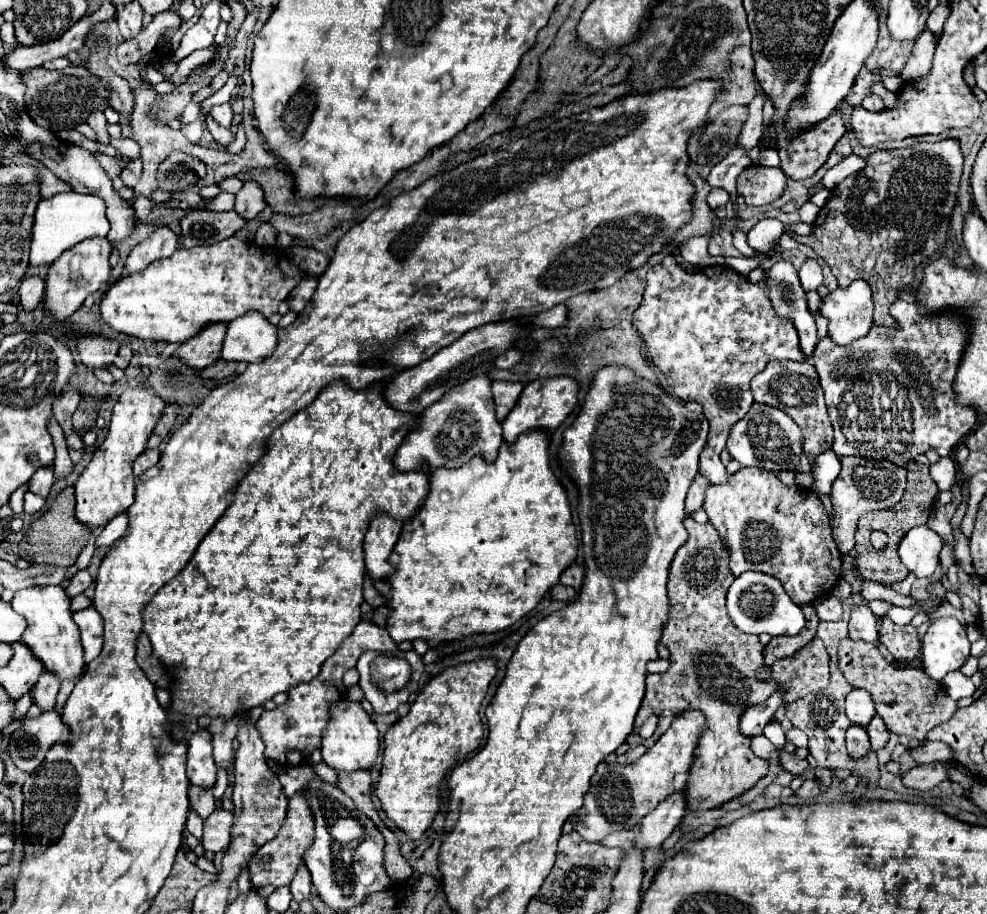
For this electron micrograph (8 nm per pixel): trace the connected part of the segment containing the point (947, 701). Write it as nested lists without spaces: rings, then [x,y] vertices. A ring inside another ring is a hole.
[[[847,637],[839,643],[837,655],[839,655],[839,669],[843,671],[845,679],[855,689],[865,689],[871,693],[877,715],[895,735],[907,735],[911,739],[917,739],[919,743],[925,743],[927,731],[931,731],[935,725],[943,723],[945,719],[951,719],[951,715],[955,715],[955,711],[959,709],[957,703],[945,693],[943,685],[931,681],[919,669],[893,667],[883,659],[879,651],[873,651],[871,643],[853,641]]]

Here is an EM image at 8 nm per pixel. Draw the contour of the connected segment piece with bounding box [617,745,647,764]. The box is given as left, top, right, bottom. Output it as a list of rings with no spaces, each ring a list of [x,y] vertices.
[[[639,745],[635,748],[630,748],[625,754],[617,757],[617,762],[620,764],[630,764],[635,762],[639,757],[644,755],[647,748],[643,745]]]

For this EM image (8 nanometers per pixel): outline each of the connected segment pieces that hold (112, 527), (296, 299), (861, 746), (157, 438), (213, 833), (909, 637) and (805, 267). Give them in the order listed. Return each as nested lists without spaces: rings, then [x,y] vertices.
[[[123,513],[123,515],[117,515],[115,519],[111,519],[109,523],[107,523],[107,527],[101,531],[101,535],[95,539],[95,545],[97,547],[109,547],[109,545],[113,545],[119,537],[123,537],[123,533],[127,531],[127,527],[129,527],[129,519],[127,519],[127,513]]]
[[[307,277],[307,279],[303,279],[303,281],[299,283],[299,287],[291,293],[289,309],[299,315],[299,313],[303,311],[303,307],[309,303],[309,299],[311,299],[315,287],[317,287],[317,277]]]
[[[851,725],[847,729],[847,753],[851,757],[865,757],[869,753],[869,739],[867,739],[867,731],[865,727],[859,725]]]
[[[167,405],[167,407],[163,409],[161,419],[159,419],[157,427],[153,429],[149,441],[147,441],[147,449],[155,449],[155,447],[159,447],[161,441],[171,433],[173,423],[175,423],[175,411],[177,411],[177,405]]]
[[[215,809],[203,821],[201,845],[205,847],[205,851],[213,851],[213,853],[223,851],[231,841],[231,825],[233,825],[233,813],[225,809]]]
[[[881,619],[879,641],[895,659],[915,659],[921,649],[917,629],[913,625],[899,627],[891,623],[891,619]]]
[[[807,259],[797,273],[799,273],[801,285],[803,285],[805,291],[817,289],[823,283],[823,273],[821,273],[821,267],[819,267],[819,263],[815,259]]]

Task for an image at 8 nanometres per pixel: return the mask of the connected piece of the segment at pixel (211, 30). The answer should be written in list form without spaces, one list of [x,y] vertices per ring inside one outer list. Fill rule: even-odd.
[[[211,1],[211,3],[207,3],[203,7],[201,19],[183,35],[179,49],[173,51],[173,55],[169,59],[171,63],[179,63],[181,59],[185,59],[187,55],[191,55],[193,51],[207,49],[207,47],[213,45],[213,37],[215,37],[217,25],[221,23],[219,7],[221,7],[221,1]]]

